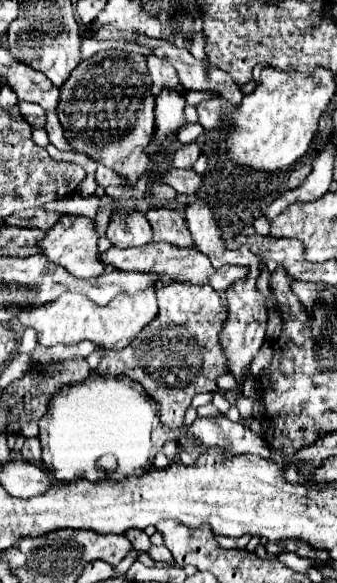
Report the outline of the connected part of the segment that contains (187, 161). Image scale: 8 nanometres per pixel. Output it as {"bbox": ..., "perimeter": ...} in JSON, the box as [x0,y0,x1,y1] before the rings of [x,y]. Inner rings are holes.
{"bbox":[173,143,201,169],"perimeter":[[[187,143],[187,145],[183,145],[183,147],[179,147],[179,149],[175,151],[173,165],[175,165],[177,169],[191,169],[199,155],[201,155],[199,145],[197,145],[197,143]]]}

